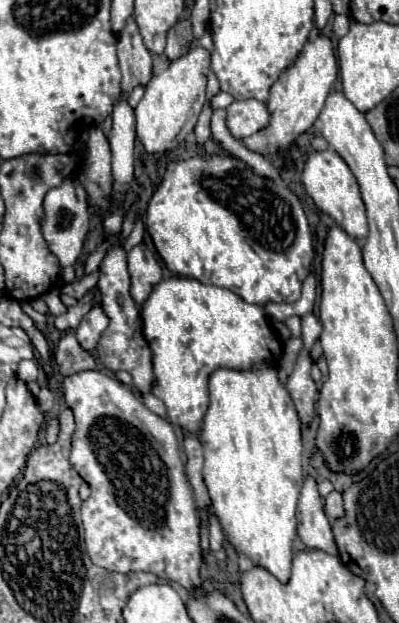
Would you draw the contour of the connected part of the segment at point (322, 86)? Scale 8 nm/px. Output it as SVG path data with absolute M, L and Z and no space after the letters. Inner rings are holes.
M318 32L314 34L314 38L310 38L304 44L296 60L272 84L268 98L268 110L272 116L270 126L260 130L260 134L252 134L244 138L242 140L244 146L260 154L274 154L278 148L290 148L294 140L316 122L320 114L320 106L324 106L324 98L330 94L336 76L338 76L338 64L334 56L334 46L328 36Z

